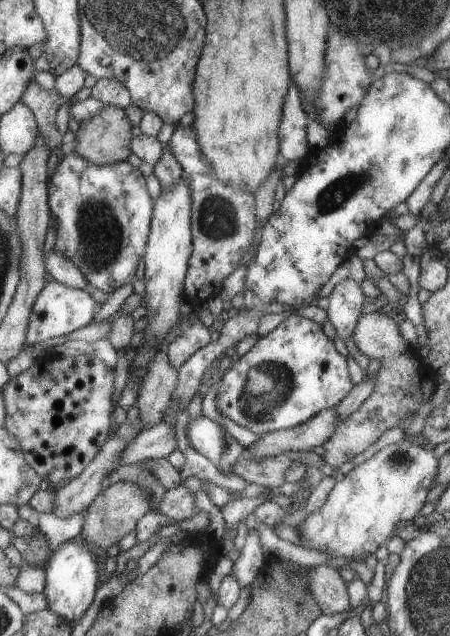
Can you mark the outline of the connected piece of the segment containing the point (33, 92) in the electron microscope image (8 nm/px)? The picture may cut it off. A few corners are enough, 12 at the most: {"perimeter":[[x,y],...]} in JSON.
{"perimeter":[[30,79],[19,100],[34,115],[48,152],[61,146],[54,125],[58,107],[70,99]]}

